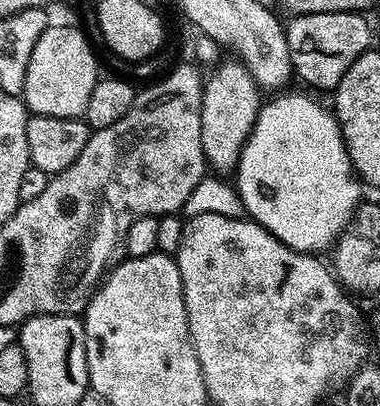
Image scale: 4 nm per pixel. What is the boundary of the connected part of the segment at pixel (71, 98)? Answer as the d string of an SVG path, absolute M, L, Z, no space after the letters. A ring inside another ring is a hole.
M50 23L47 24L44 35L36 39L32 59L28 59L28 75L24 77L24 91L21 96L31 114L77 118L85 114L100 70L89 39L76 26L74 23L66 26Z

